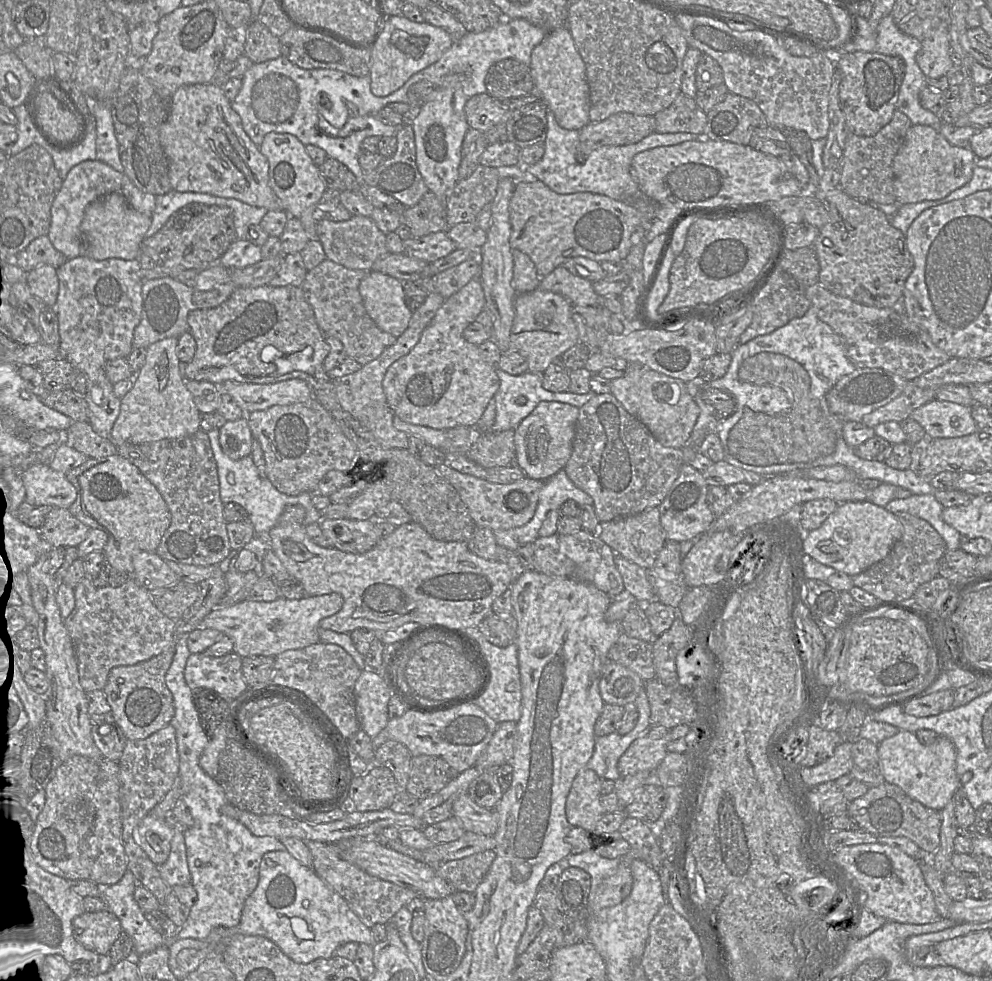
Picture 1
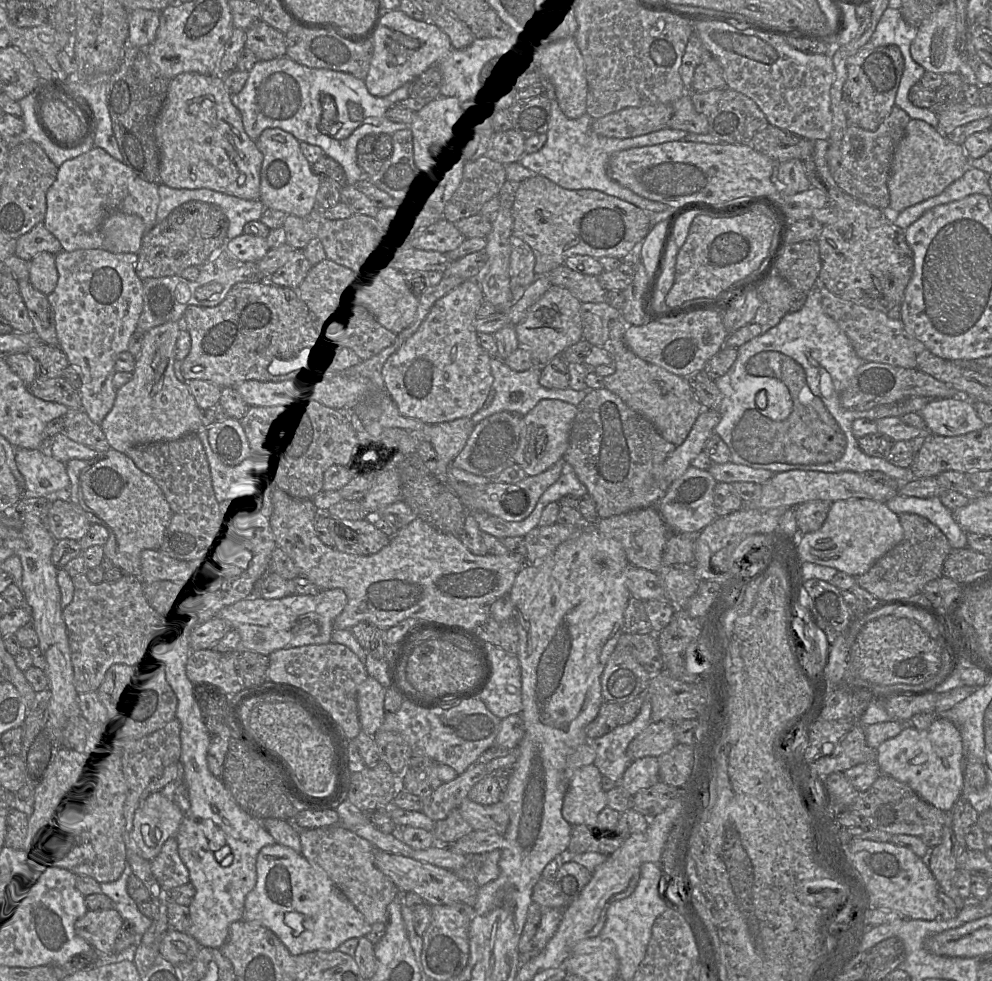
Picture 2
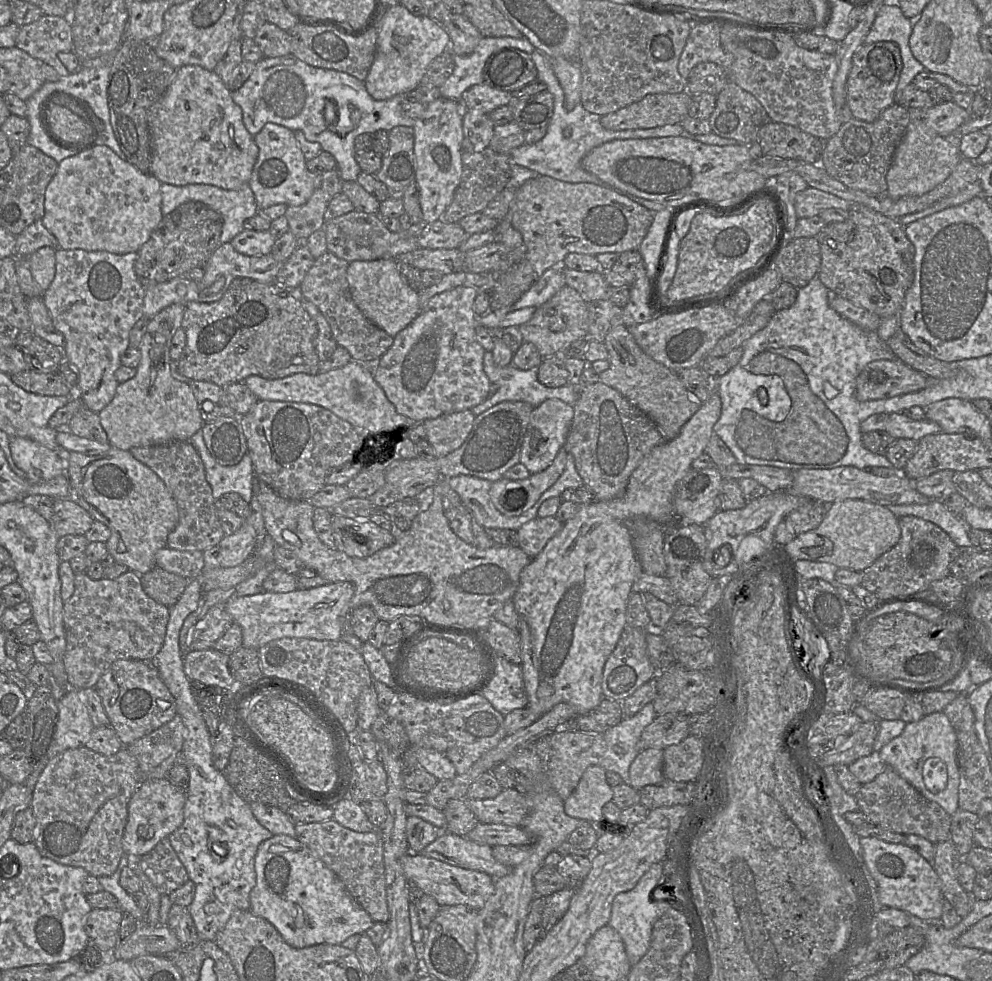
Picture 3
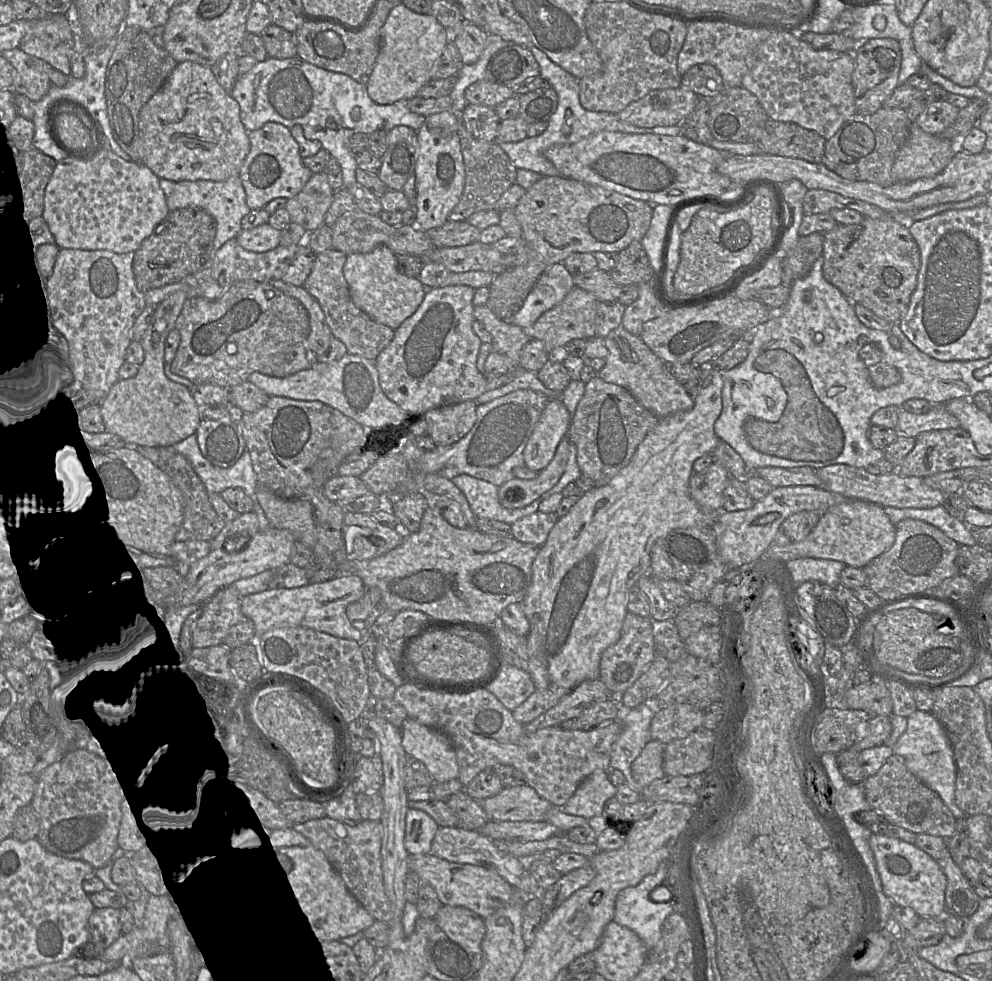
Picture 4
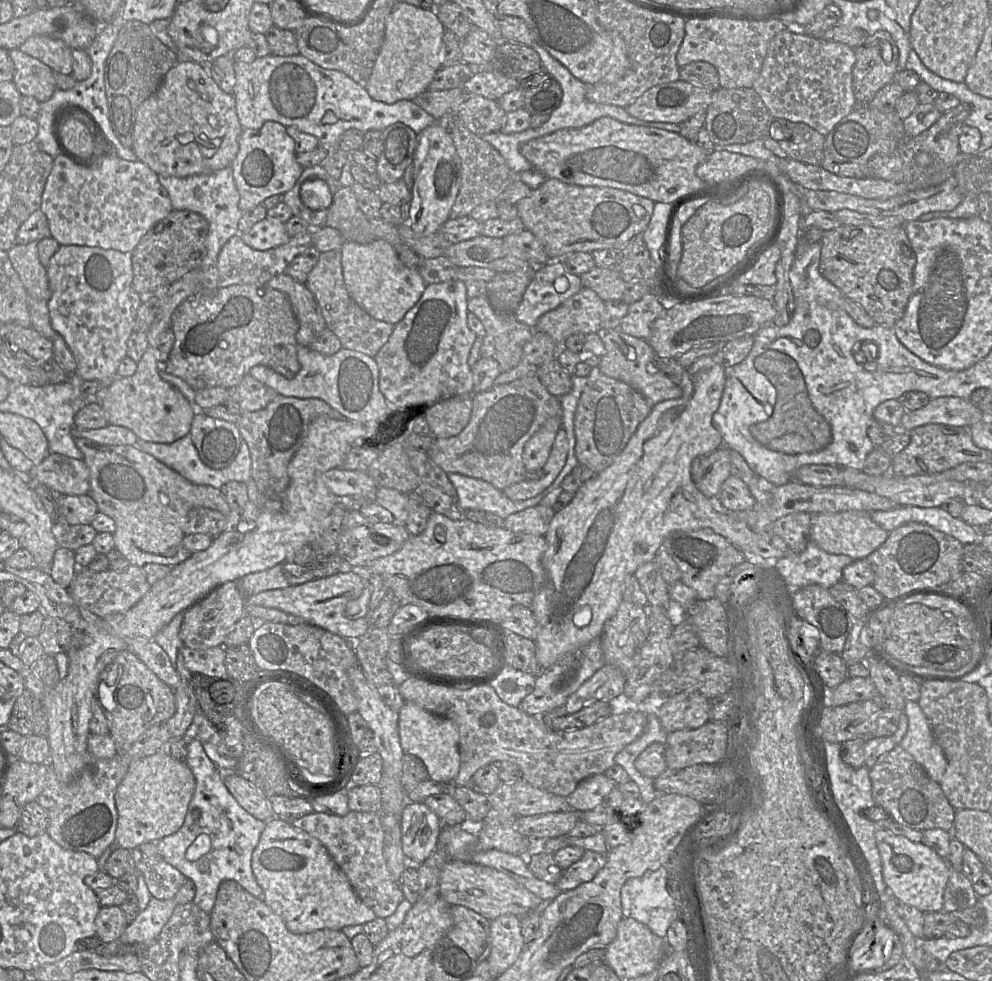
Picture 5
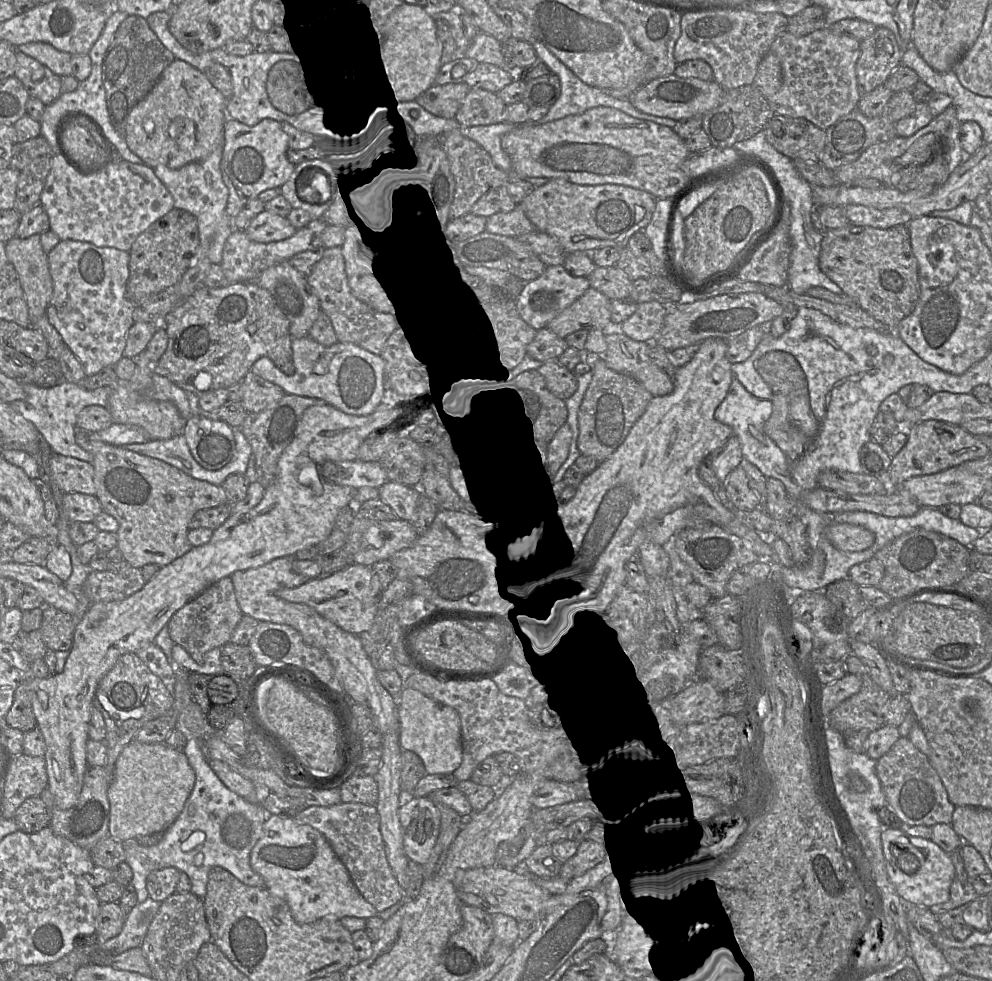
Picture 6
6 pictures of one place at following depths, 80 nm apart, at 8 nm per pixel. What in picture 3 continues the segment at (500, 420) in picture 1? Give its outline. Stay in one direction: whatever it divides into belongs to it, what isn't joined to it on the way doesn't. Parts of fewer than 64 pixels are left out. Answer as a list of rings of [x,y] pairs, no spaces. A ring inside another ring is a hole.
[[[489,351],[484,353],[483,368],[489,381],[498,385],[498,390],[494,395],[488,397],[484,402],[471,409],[475,416],[480,415],[484,411],[504,401],[523,401],[529,403],[533,408],[536,408],[542,402],[552,398],[560,399],[570,405],[574,405],[579,399],[579,389],[581,387],[573,387],[568,384],[562,387],[549,388],[538,381],[537,369],[520,370],[513,365],[499,367],[493,360],[492,352]]]

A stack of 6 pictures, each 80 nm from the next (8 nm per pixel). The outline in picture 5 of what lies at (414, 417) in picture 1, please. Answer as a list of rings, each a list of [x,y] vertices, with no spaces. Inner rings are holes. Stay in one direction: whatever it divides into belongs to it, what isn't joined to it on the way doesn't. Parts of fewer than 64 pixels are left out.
[[[463,281],[428,284],[418,302],[399,321],[388,341],[374,357],[379,368],[379,389],[386,401],[401,413],[407,410],[426,411],[441,400],[458,395],[472,395],[473,376],[468,358],[477,335],[467,325],[467,289]]]

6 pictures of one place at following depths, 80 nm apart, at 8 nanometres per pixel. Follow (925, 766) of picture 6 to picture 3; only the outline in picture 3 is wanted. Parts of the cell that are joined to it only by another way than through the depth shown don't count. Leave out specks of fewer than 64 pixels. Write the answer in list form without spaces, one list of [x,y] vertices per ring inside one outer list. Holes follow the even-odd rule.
[[[886,765],[884,771],[875,777],[871,782],[862,784],[855,797],[859,810],[869,816],[872,824],[904,835],[919,835],[934,844],[950,838],[952,816],[938,803],[926,798],[918,789],[904,779],[891,766]]]

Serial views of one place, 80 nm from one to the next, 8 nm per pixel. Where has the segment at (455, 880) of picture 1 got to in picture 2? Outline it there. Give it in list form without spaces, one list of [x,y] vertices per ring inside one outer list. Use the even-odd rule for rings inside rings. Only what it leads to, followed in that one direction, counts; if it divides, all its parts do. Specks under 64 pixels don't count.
[[[495,849],[483,854],[475,854],[464,867],[454,873],[461,879],[475,883],[479,887],[495,880],[500,874],[501,850]]]

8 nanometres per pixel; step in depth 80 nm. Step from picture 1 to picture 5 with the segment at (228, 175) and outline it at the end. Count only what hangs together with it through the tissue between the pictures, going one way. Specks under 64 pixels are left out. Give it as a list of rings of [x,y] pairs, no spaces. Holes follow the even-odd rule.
[[[180,60],[167,72],[157,91],[138,108],[131,149],[139,161],[158,175],[182,178],[210,174],[231,167],[239,151],[243,129],[237,116],[233,94],[224,92],[201,64],[193,60]]]

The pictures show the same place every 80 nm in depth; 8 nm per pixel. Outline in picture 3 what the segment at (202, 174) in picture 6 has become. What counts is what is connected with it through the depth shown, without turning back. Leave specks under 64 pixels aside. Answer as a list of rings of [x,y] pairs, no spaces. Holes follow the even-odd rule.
[[[161,183],[160,191],[162,195],[161,213],[163,216],[169,214],[173,209],[188,201],[197,201],[206,204],[223,219],[223,226],[220,235],[220,243],[229,243],[243,228],[246,219],[254,216],[259,212],[259,208],[249,185],[241,186],[235,190],[226,190],[213,185],[191,184],[185,186],[174,186]]]

